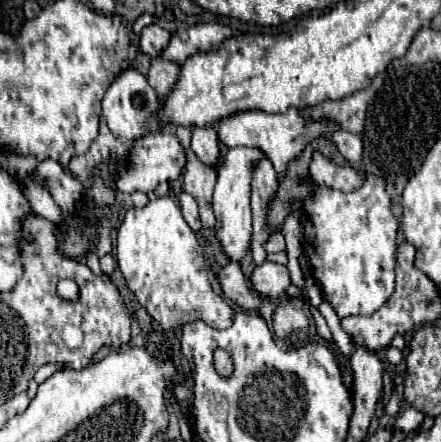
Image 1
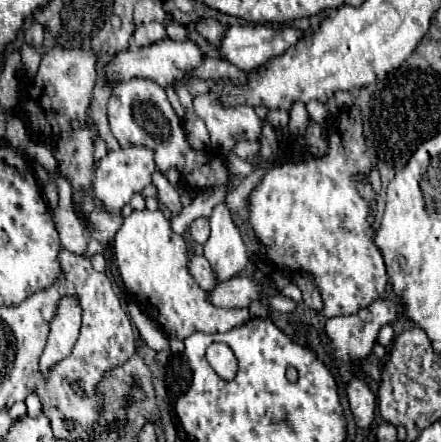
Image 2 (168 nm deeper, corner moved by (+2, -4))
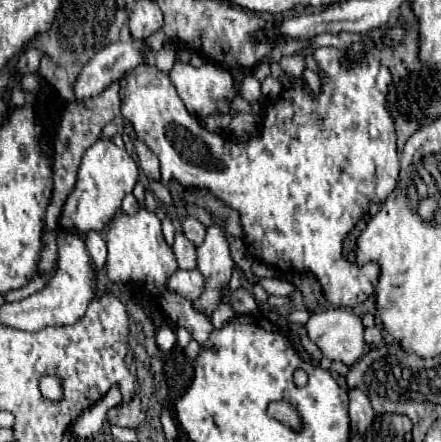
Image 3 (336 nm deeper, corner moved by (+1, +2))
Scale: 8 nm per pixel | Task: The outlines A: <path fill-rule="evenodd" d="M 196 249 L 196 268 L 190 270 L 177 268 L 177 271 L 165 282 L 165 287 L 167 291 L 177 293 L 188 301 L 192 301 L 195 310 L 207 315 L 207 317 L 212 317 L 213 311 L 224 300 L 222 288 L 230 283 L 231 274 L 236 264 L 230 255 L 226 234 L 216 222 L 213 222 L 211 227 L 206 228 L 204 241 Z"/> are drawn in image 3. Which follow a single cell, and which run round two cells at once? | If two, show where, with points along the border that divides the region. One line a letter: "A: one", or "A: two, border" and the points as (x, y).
A: two, border (195, 268), (203, 277), (204, 284), (202, 291), (192, 302)

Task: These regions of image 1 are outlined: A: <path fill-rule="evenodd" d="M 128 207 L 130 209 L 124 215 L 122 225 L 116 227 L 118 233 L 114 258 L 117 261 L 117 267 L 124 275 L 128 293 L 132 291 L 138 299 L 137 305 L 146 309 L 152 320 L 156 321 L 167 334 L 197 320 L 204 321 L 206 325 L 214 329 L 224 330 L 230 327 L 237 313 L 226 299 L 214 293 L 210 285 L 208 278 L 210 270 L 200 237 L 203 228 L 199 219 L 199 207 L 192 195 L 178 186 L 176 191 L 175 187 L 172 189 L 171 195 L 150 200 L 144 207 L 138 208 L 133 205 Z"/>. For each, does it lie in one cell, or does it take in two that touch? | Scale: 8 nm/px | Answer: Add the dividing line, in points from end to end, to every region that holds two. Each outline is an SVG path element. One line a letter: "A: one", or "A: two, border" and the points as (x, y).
A: two, border (173, 194), (185, 222), (199, 235)

